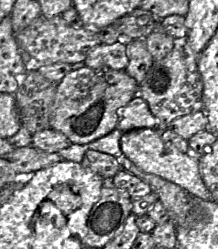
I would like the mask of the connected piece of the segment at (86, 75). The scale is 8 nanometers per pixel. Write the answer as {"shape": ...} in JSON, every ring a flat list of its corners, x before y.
{"shape":[[89,68,71,70,57,83,50,128,63,133,71,143,86,145,117,127,119,111,137,94,139,84,125,70]]}

